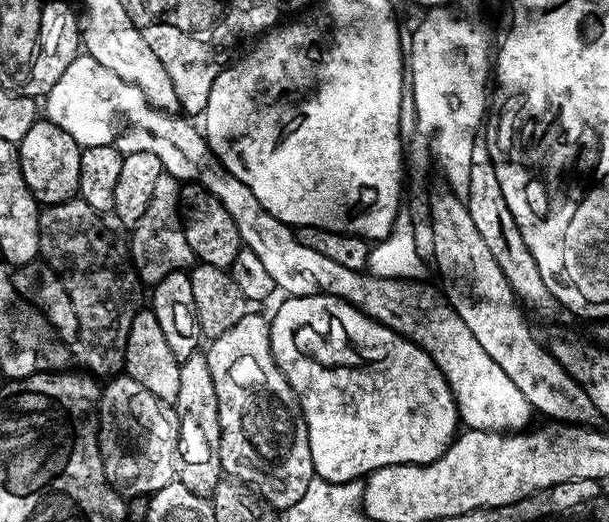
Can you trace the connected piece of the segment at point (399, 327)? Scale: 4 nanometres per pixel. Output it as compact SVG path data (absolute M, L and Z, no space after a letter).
M87 53L78 54L77 59L71 61L71 65L67 65L63 77L59 77L59 81L55 81L48 95L44 96L43 115L48 122L62 127L83 149L107 145L120 151L122 156L140 151L155 153L155 157L159 157L164 174L174 175L178 181L184 181L189 185L198 183L206 191L212 193L225 206L233 223L239 229L242 244L248 251L255 253L255 257L263 261L267 273L271 273L271 281L278 292L285 291L281 293L289 297L307 297L308 295L339 297L350 303L352 307L359 308L363 314L371 317L375 322L419 344L443 373L453 394L453 404L457 406L457 418L468 430L520 433L532 424L529 422L535 418L535 412L527 401L527 397L523 397L523 393L519 393L518 387L515 386L515 381L511 381L511 377L507 377L507 373L503 373L503 369L499 369L499 365L495 365L495 361L487 357L487 352L484 351L483 345L479 345L479 341L475 341L471 329L463 325L461 318L453 312L453 308L438 292L437 296L433 291L412 291L409 288L412 286L408 282L397 279L374 279L368 273L346 269L336 261L330 261L329 258L323 257L323 253L315 253L315 249L307 249L307 245L303 245L297 239L294 228L288 223L271 217L271 213L267 213L263 205L259 205L255 193L251 193L251 189L247 189L247 185L243 185L243 181L236 179L222 163L218 163L217 156L213 154L205 141L204 134L198 128L196 131L189 124L192 122L188 118L153 107L135 84L123 81L123 77L99 65L99 61L95 61Z

